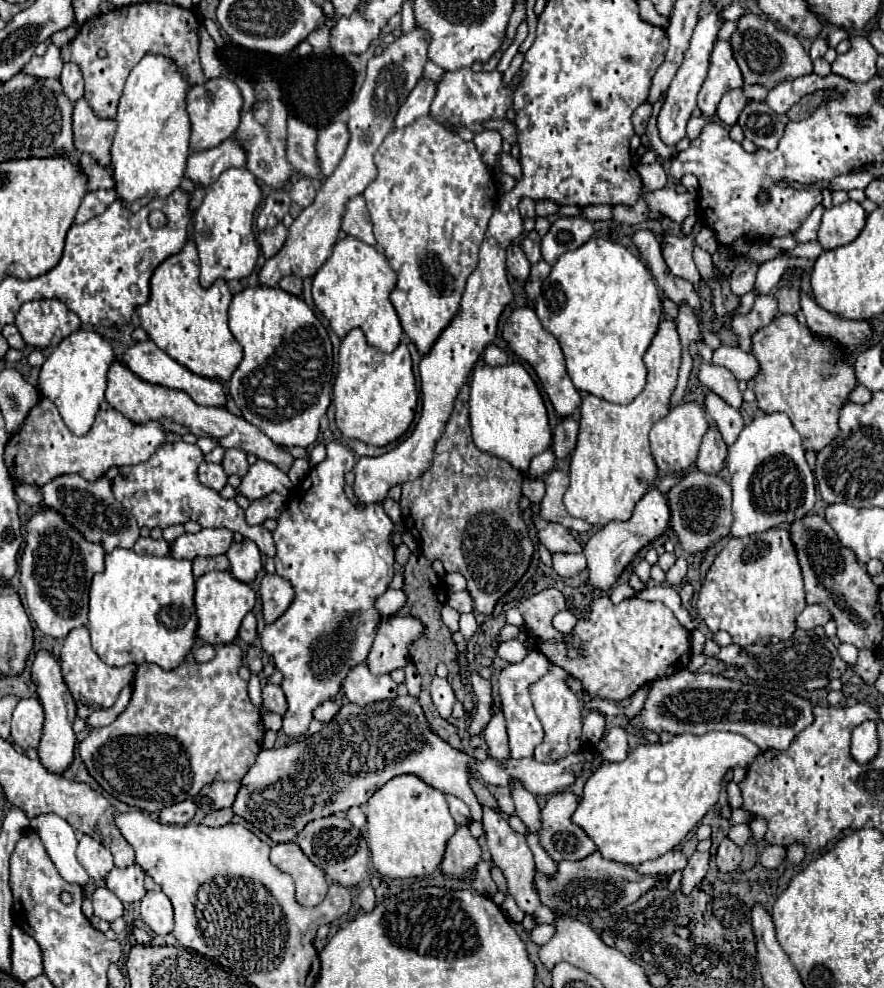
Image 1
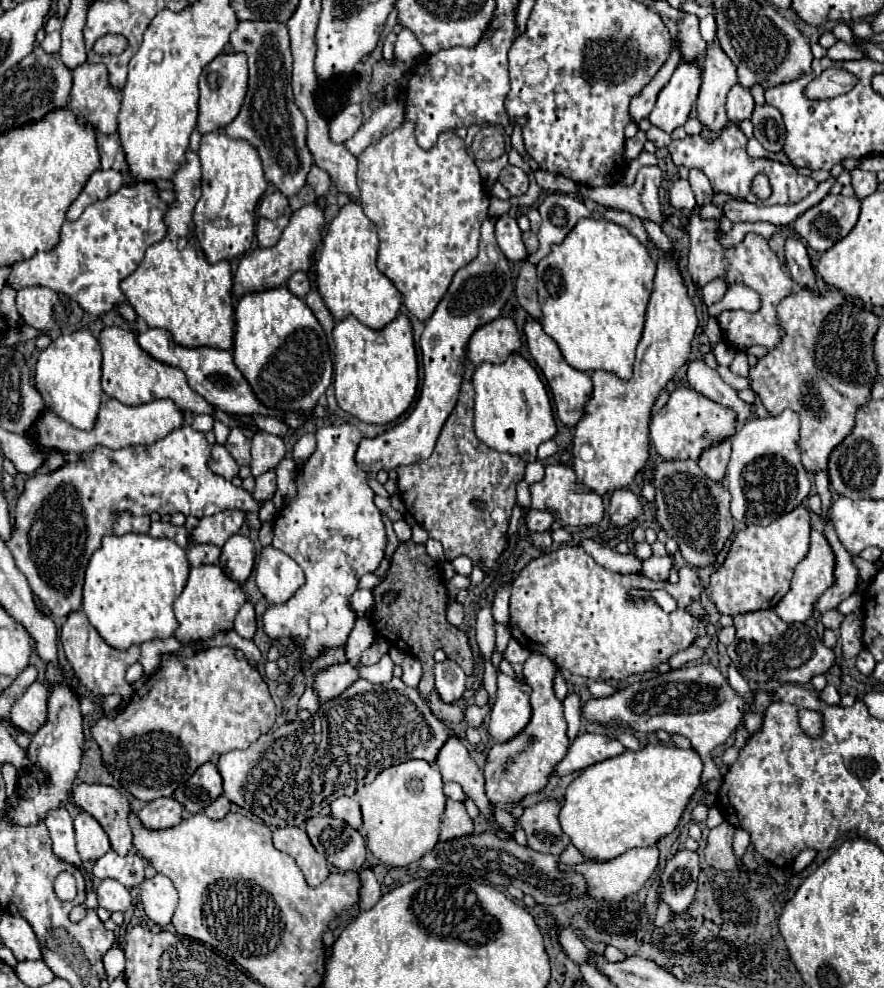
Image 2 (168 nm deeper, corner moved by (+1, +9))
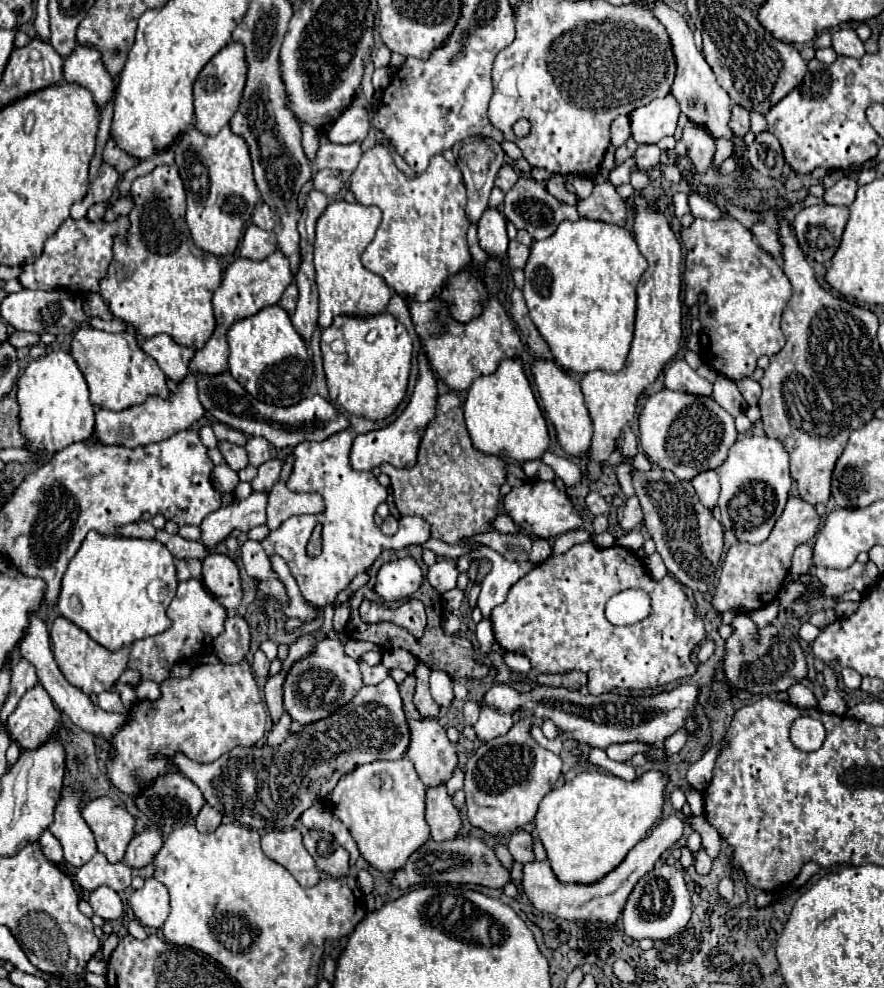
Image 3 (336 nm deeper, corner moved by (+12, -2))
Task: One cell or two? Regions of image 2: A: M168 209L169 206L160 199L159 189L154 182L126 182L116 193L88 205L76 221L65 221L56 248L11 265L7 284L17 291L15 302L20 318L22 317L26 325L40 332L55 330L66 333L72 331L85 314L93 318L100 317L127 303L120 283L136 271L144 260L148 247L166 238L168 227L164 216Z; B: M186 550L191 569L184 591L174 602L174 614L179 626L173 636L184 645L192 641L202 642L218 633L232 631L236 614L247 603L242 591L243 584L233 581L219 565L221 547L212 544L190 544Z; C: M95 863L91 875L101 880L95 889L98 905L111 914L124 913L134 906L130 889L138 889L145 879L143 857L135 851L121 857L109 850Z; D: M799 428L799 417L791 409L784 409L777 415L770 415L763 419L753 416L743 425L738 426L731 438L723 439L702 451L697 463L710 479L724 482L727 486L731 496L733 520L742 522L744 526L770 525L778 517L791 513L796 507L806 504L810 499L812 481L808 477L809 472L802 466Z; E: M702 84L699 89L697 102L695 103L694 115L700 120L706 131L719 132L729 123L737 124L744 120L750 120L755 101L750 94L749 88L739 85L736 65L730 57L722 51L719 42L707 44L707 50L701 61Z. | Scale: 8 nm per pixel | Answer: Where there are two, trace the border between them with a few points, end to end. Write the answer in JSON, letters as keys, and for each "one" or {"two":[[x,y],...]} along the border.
{"A":{"two":[[17,291],[30,285],[47,286],[69,296],[85,313]]},"B":{"two":[[218,564],[204,563],[191,567]]},"C":{"two":[[101,880],[103,878],[113,878],[129,890]]},"D":{"two":[[731,438],[730,453],[724,471],[724,481]]},"E":{"two":[[738,83],[736,82],[726,93],[724,108],[727,119],[730,122]]}}

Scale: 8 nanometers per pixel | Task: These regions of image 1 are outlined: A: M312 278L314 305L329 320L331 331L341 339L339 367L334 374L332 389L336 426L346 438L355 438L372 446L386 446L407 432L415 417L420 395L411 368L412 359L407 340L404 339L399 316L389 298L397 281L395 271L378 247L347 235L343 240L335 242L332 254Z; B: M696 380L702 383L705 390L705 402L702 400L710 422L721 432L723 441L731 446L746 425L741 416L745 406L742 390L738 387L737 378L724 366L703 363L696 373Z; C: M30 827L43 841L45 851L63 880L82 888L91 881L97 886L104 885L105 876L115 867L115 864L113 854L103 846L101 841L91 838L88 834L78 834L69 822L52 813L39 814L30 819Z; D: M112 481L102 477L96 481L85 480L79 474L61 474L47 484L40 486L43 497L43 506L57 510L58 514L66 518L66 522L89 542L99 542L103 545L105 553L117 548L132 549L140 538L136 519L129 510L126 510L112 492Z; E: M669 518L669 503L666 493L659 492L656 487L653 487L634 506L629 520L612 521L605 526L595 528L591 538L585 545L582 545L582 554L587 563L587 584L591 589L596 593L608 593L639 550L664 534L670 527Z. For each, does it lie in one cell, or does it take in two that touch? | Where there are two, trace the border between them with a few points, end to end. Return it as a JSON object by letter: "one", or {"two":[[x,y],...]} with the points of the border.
{"A":{"two":[[341,339],[351,329],[358,327],[371,345],[385,352],[390,352],[404,339]]},"B":{"two":[[705,390],[713,391],[733,407],[742,410]]},"C":{"two":[[79,834],[74,856],[91,880]]},"D":"one","E":"one"}

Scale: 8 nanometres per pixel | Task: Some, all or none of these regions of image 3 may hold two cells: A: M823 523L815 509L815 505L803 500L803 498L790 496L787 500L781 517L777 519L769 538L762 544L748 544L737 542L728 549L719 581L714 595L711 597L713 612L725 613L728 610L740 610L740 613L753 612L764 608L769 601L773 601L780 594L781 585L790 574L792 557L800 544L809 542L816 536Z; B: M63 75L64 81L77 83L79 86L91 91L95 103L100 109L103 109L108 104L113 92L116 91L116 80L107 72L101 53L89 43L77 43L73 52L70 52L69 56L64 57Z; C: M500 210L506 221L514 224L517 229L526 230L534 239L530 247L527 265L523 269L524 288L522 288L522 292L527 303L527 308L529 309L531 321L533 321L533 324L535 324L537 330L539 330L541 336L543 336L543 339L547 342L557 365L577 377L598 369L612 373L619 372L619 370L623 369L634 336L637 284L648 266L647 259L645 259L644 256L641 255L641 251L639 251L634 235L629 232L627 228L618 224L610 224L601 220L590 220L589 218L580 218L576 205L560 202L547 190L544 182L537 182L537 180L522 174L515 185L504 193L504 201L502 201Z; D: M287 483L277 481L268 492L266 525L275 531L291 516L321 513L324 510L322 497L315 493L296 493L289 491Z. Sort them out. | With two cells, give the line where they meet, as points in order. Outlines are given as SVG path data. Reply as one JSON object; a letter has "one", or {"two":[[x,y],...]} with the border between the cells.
{"A":"one","B":"one","C":{"two":[[579,218],[574,220],[563,219],[550,235],[534,241]]},"D":"one"}

